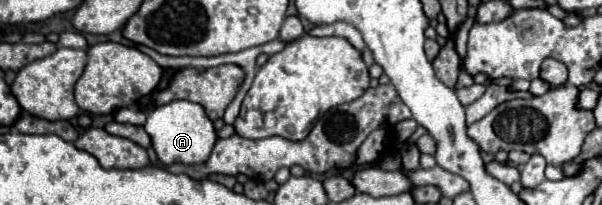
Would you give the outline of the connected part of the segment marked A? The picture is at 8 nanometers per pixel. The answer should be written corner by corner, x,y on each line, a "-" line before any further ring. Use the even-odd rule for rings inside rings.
171,101
167,105
151,109
151,113
147,115
147,123
143,127
151,135
153,149
159,161
165,165
205,163
207,155
211,155
213,145
217,141
217,133
211,119
207,119
207,113
203,111
203,107
191,101

